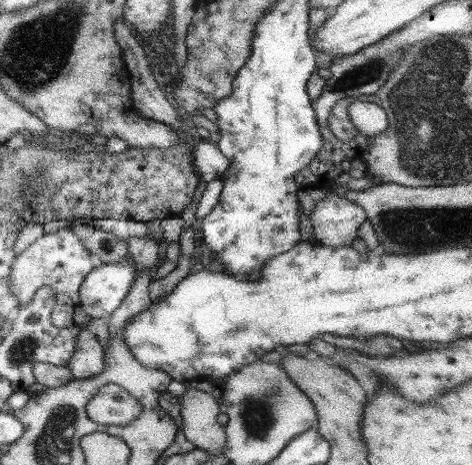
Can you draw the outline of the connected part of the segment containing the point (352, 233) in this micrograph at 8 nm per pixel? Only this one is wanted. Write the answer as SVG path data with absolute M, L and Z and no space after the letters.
M326 189L322 199L315 202L309 221L313 242L325 247L351 246L357 237L359 224L366 220L363 208L341 195L342 189Z

